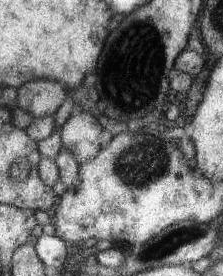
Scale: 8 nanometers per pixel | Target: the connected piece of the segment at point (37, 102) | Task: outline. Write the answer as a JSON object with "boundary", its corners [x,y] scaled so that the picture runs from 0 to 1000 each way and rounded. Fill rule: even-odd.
{"boundary":[[[193,283],[130,290],[72,322],[76,388],[121,406],[143,431],[238,420],[305,337],[287,308],[247,290]]]}

